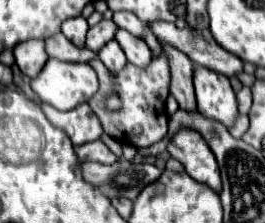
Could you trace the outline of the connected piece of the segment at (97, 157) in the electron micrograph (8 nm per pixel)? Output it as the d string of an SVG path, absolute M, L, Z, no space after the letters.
M97 139L93 143L77 145L73 149L75 149L75 155L79 161L97 161L97 163L105 163L105 165L117 161L117 157L109 151L109 147L101 139Z

